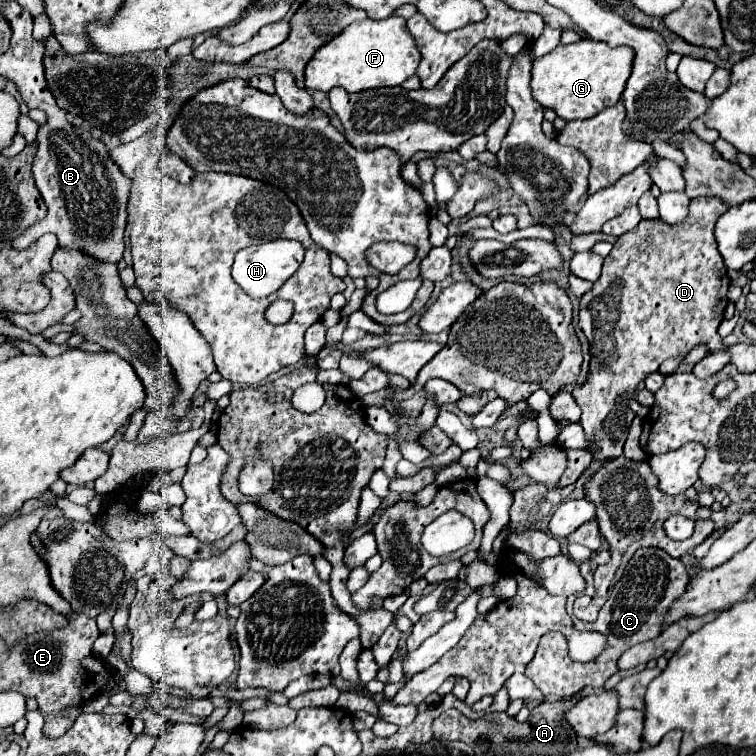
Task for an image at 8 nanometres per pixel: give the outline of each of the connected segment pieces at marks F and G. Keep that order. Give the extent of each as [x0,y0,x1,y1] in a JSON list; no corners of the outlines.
[[306,15,420,93],[532,39,634,119]]

